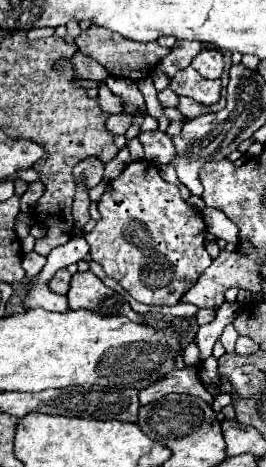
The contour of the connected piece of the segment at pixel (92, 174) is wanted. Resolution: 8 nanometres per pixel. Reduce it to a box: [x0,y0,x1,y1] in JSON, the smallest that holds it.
[74,158,104,188]

